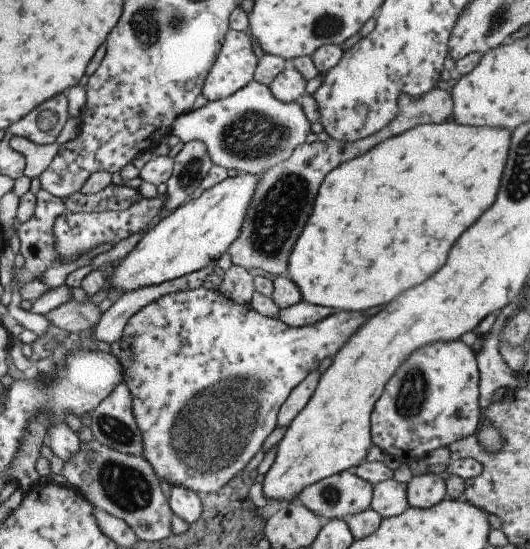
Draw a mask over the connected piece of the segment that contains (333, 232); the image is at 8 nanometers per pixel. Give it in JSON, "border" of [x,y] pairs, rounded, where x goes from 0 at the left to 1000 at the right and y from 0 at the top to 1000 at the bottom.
{"border":[[[847,219],[821,226],[792,226],[757,240],[749,248],[723,255],[704,270],[696,270],[681,284],[672,284],[636,301],[604,332],[587,390],[579,395],[579,404],[555,444],[553,455],[549,455],[542,472],[542,492],[534,503],[549,508],[553,517],[564,525],[572,548],[625,561],[632,568],[666,566],[681,570],[692,561],[730,554],[749,536],[764,532],[768,525],[794,517],[798,510],[806,510],[828,486],[840,481],[843,455],[855,448],[855,441],[866,434],[866,426],[874,419],[881,419],[930,372],[955,293],[957,266],[960,266],[960,251],[964,251],[960,244],[964,240],[953,233],[885,230],[862,226],[858,220],[847,222]]]}

